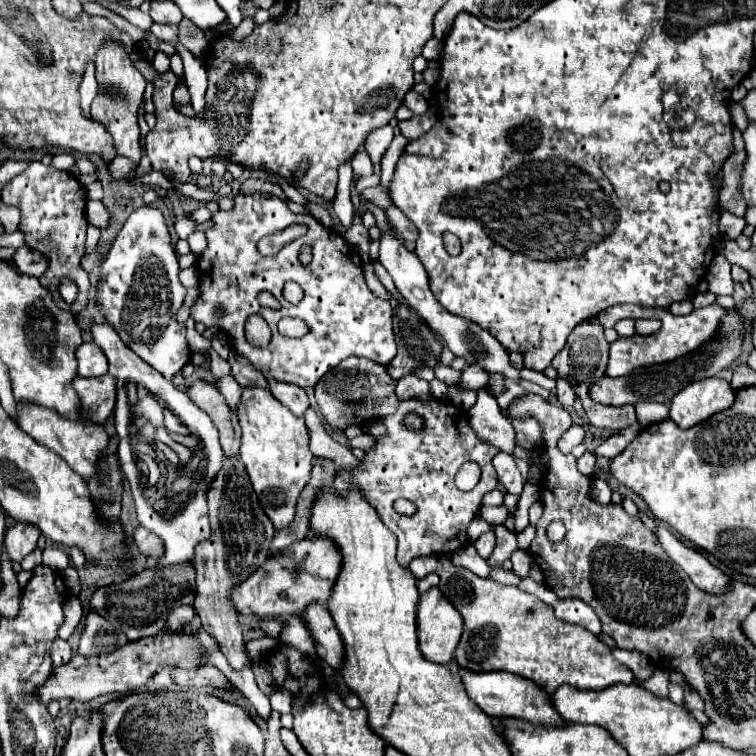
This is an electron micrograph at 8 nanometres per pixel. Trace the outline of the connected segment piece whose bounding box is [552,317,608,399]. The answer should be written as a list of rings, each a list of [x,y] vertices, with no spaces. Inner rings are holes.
[[[594,317],[594,319],[586,319],[586,323],[578,323],[578,327],[574,327],[574,331],[568,337],[566,347],[554,357],[552,365],[556,367],[558,375],[564,377],[572,385],[576,395],[580,399],[586,399],[590,383],[584,379],[592,379],[592,373],[604,373],[606,361],[608,361],[608,343],[604,339],[604,327],[600,325],[598,317]]]

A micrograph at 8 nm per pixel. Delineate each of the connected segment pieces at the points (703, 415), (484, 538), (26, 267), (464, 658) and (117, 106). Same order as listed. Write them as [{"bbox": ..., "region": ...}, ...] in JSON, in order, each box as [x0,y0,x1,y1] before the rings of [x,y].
[{"bbox":[670,377,734,429],"region":[[[710,377],[710,379],[702,379],[696,383],[686,385],[678,395],[672,397],[672,405],[670,405],[670,419],[676,421],[678,427],[688,429],[704,419],[708,419],[714,413],[720,413],[722,409],[730,409],[734,403],[734,389],[730,387],[728,381],[718,379],[718,377]]]},{"bbox":[474,531,496,559],"region":[[[488,531],[488,533],[480,535],[480,537],[474,541],[474,547],[476,547],[476,551],[478,551],[484,559],[488,559],[488,555],[490,555],[492,549],[494,549],[494,543],[496,543],[494,531]]]},{"bbox":[12,247,46,277],"region":[[[20,247],[12,259],[12,263],[22,271],[22,273],[28,273],[28,275],[34,275],[34,277],[40,277],[44,271],[46,271],[46,257],[40,255],[40,251],[32,251],[30,247]]]},{"bbox":[410,555,632,693],"region":[[[444,555],[420,557],[410,563],[420,573],[438,573],[440,591],[464,619],[464,633],[456,647],[456,663],[470,671],[508,671],[534,679],[546,693],[560,685],[576,689],[604,689],[616,683],[632,683],[632,671],[618,663],[608,645],[590,631],[554,617],[554,609],[518,587],[508,587],[492,579],[482,579],[466,569],[456,569]]]},{"bbox":[92,43,146,161],"region":[[[104,43],[96,53],[96,81],[98,81],[98,93],[96,93],[96,99],[92,101],[92,117],[98,123],[106,125],[106,129],[112,133],[114,147],[120,155],[140,161],[138,109],[146,89],[146,79],[132,65],[126,51],[118,43]]]}]

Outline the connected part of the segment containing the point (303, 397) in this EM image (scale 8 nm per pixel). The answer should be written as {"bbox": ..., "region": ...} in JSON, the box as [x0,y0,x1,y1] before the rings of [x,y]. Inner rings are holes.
{"bbox":[268,379,310,417],"region":[[[268,379],[270,383],[270,393],[282,403],[286,405],[294,415],[298,417],[304,417],[308,407],[310,407],[310,401],[308,401],[308,395],[304,389],[300,389],[298,385],[288,385],[288,383],[276,383],[274,379]]]}

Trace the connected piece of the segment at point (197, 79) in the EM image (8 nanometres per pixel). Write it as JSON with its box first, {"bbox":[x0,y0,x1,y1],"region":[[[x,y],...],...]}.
{"bbox":[171,37,206,111],"region":[[[175,37],[171,44],[175,47],[176,53],[182,57],[184,61],[184,73],[186,73],[186,87],[188,87],[188,93],[190,93],[190,99],[192,99],[192,105],[194,105],[194,111],[204,111],[204,93],[206,93],[206,67],[202,61],[194,59],[192,53],[180,44],[178,38]]]}

